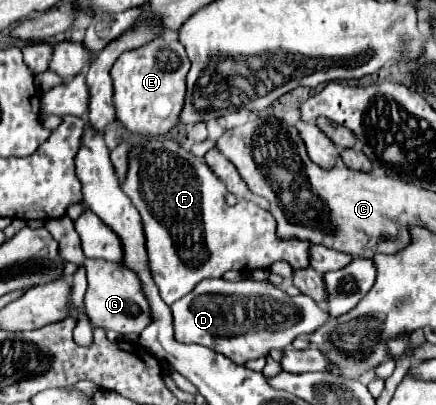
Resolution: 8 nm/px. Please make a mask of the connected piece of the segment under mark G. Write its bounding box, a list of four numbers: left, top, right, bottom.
[84,259,152,335]

